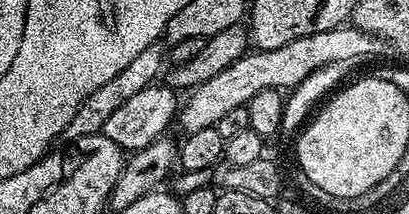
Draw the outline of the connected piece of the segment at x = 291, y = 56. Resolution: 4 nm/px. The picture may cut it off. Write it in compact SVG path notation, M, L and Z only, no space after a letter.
M344 24L338 26L336 30L313 32L313 36L301 36L301 40L293 40L293 44L285 44L285 48L248 52L233 64L229 64L229 68L217 72L217 76L205 80L205 84L194 87L186 95L177 115L177 126L183 129L184 135L201 132L201 128L216 127L218 121L228 112L246 107L247 102L253 100L253 96L257 96L257 92L290 91L322 66L335 63L347 64L350 58L377 53L379 46L381 47L380 39L374 34L367 34L352 24Z

